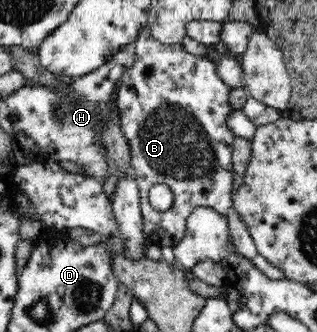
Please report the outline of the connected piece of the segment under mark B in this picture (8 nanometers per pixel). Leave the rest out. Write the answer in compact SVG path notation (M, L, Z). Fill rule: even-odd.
M148 26L143 27L134 42L135 60L120 79L114 101L118 111L120 130L128 140L132 157L132 169L141 197L141 214L144 224L144 238L150 245L174 248L185 237L187 219L190 214L201 207L209 207L218 214L224 214L231 230L231 245L236 254L248 258L268 278L279 280L285 277L284 272L274 267L256 249L251 234L238 212L234 212L232 193L234 171L232 166L232 144L235 143L235 134L227 127L228 116L233 113L231 105L231 91L217 74L216 64L211 55L196 56L184 50L180 43L168 45L160 43L152 37ZM155 183L168 185L174 194L172 206L166 211L158 211L148 200L148 191Z

